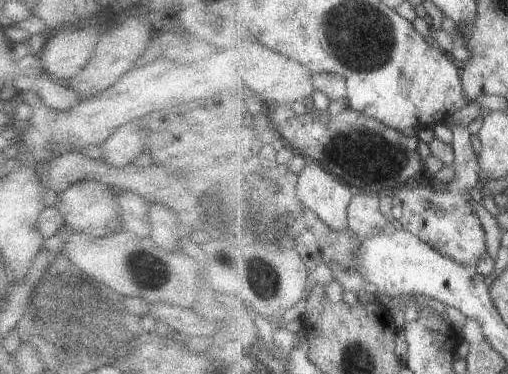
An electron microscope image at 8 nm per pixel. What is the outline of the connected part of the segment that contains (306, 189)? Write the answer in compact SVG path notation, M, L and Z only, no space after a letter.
M318 163L306 165L298 175L297 189L300 203L314 211L328 227L335 228L336 231L344 231L346 227L349 227L349 205L356 193L348 185L344 185L338 177L334 177L330 171L320 167Z

